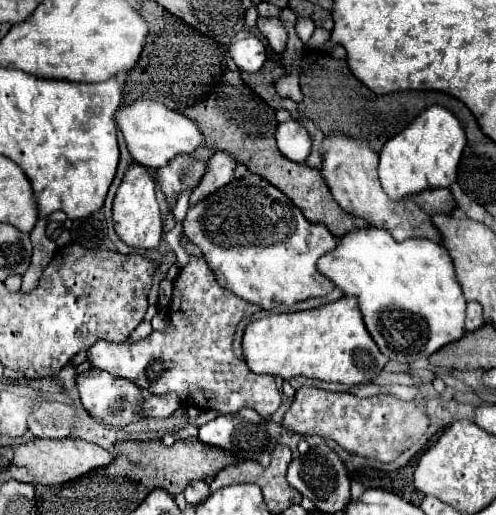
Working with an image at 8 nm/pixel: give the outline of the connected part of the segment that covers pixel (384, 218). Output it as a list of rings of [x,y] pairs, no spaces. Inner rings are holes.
[[[332,135],[324,139],[322,153],[324,153],[324,165],[320,173],[324,175],[334,199],[346,213],[362,217],[374,227],[390,231],[396,241],[406,241],[410,237],[426,237],[434,243],[442,243],[442,235],[434,227],[432,215],[452,213],[456,203],[454,197],[450,195],[450,189],[430,189],[412,195],[404,201],[394,201],[380,187],[378,155],[366,143],[360,143],[346,135]]]

